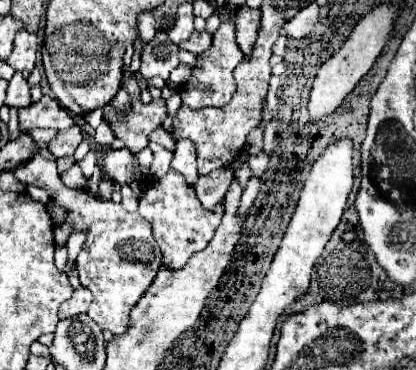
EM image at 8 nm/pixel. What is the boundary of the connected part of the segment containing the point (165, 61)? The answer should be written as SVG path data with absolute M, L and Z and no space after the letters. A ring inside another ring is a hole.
M156 32L154 40L144 48L140 74L146 80L150 80L152 76L160 76L166 80L170 72L180 64L178 50L180 48L164 32Z

